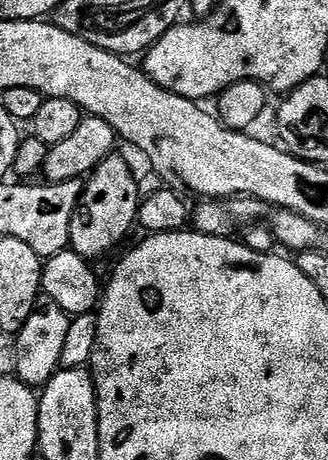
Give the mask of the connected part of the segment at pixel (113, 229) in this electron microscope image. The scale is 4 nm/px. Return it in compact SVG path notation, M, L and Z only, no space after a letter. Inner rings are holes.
M110 155L93 168L84 182L77 209L73 212L69 249L86 259L111 252L138 224L137 210L143 193L137 190L137 181L128 163L117 156Z

